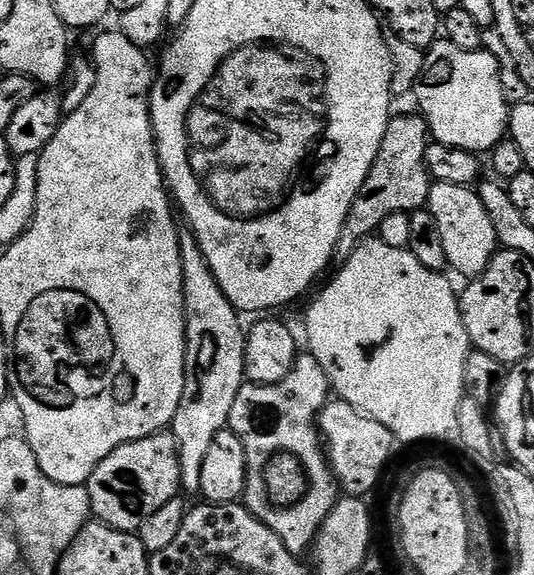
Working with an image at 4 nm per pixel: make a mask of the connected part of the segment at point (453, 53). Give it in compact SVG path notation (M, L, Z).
M446 39L435 40L423 54L414 97L430 136L442 145L483 155L504 140L508 132L509 98L503 91L497 59L482 48L461 51Z

